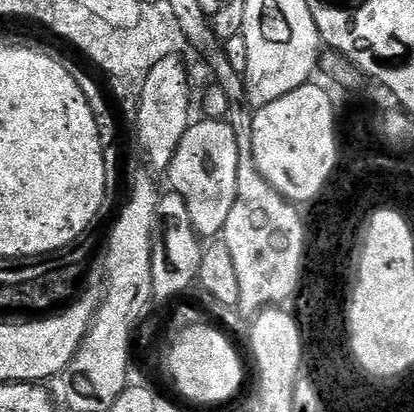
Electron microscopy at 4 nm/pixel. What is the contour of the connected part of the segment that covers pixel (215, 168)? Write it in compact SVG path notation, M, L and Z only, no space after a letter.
M223 120L199 121L187 128L172 156L168 171L169 189L184 200L194 231L203 239L210 240L221 235L228 212L236 201L237 144L232 128Z

